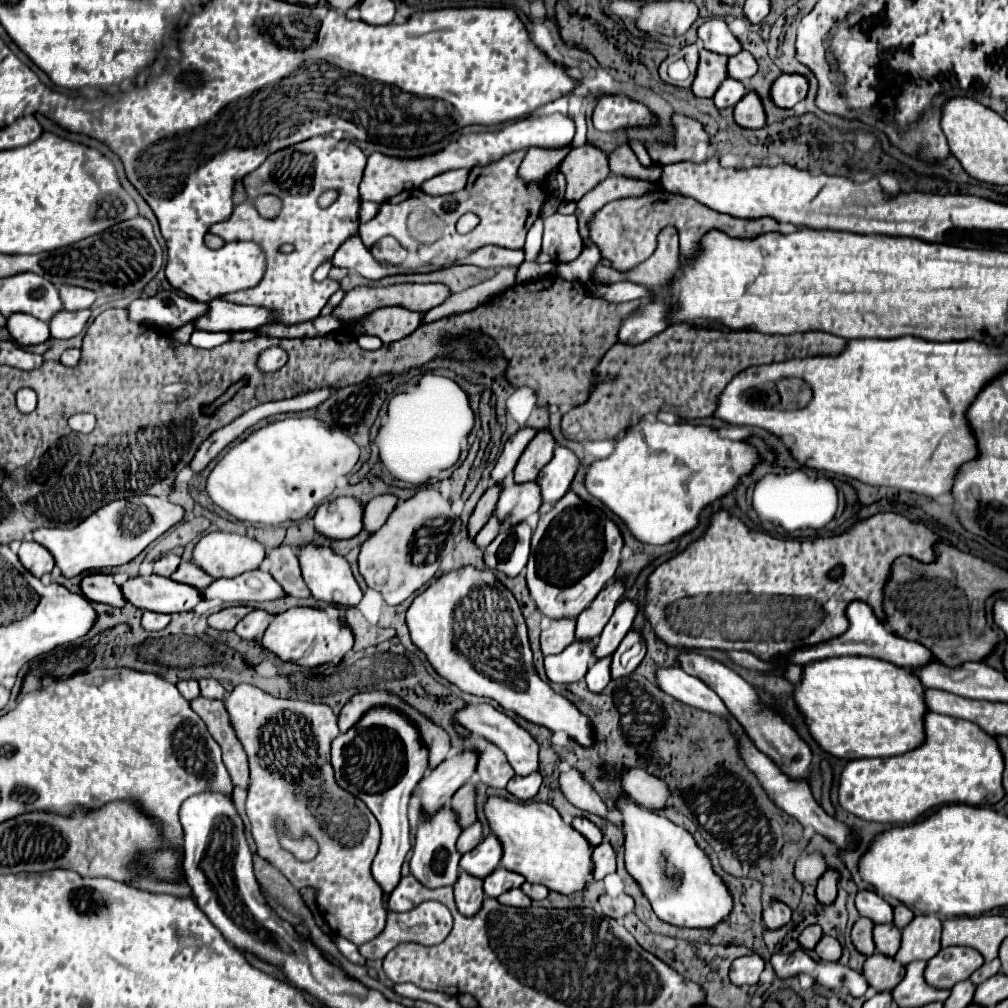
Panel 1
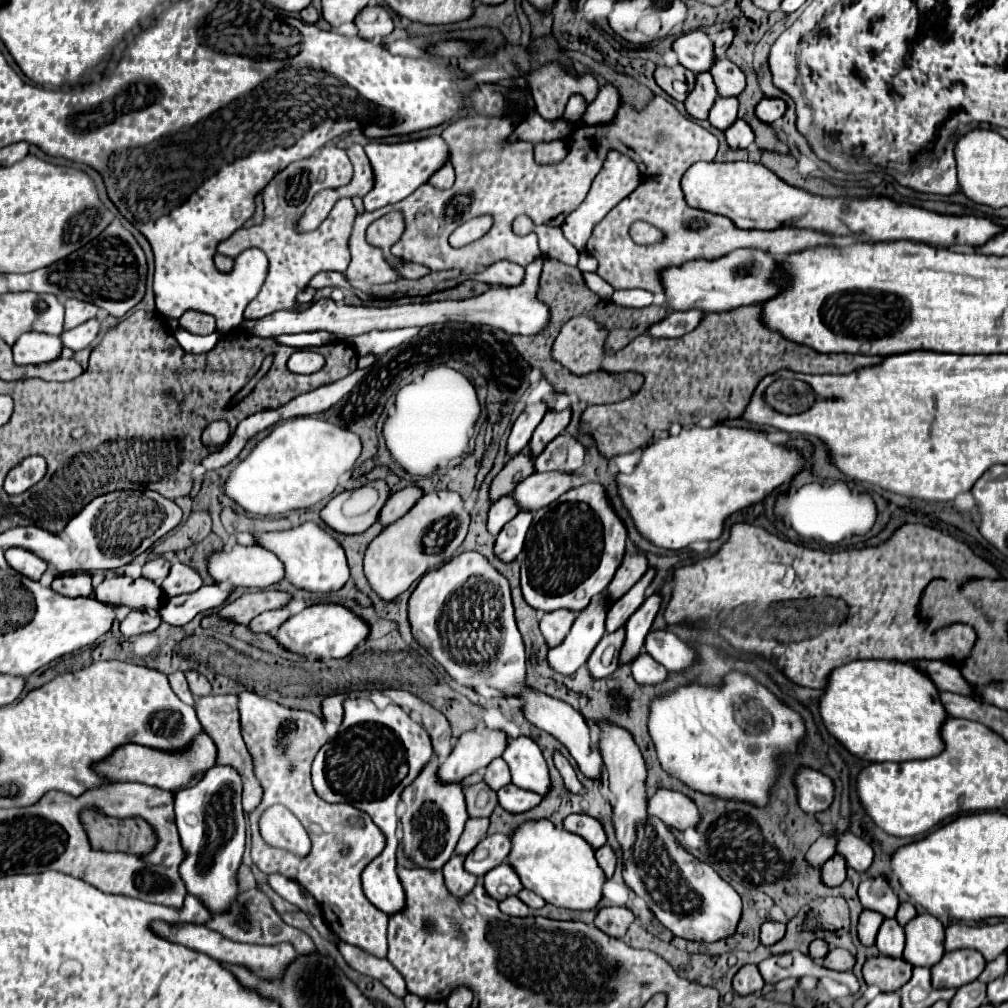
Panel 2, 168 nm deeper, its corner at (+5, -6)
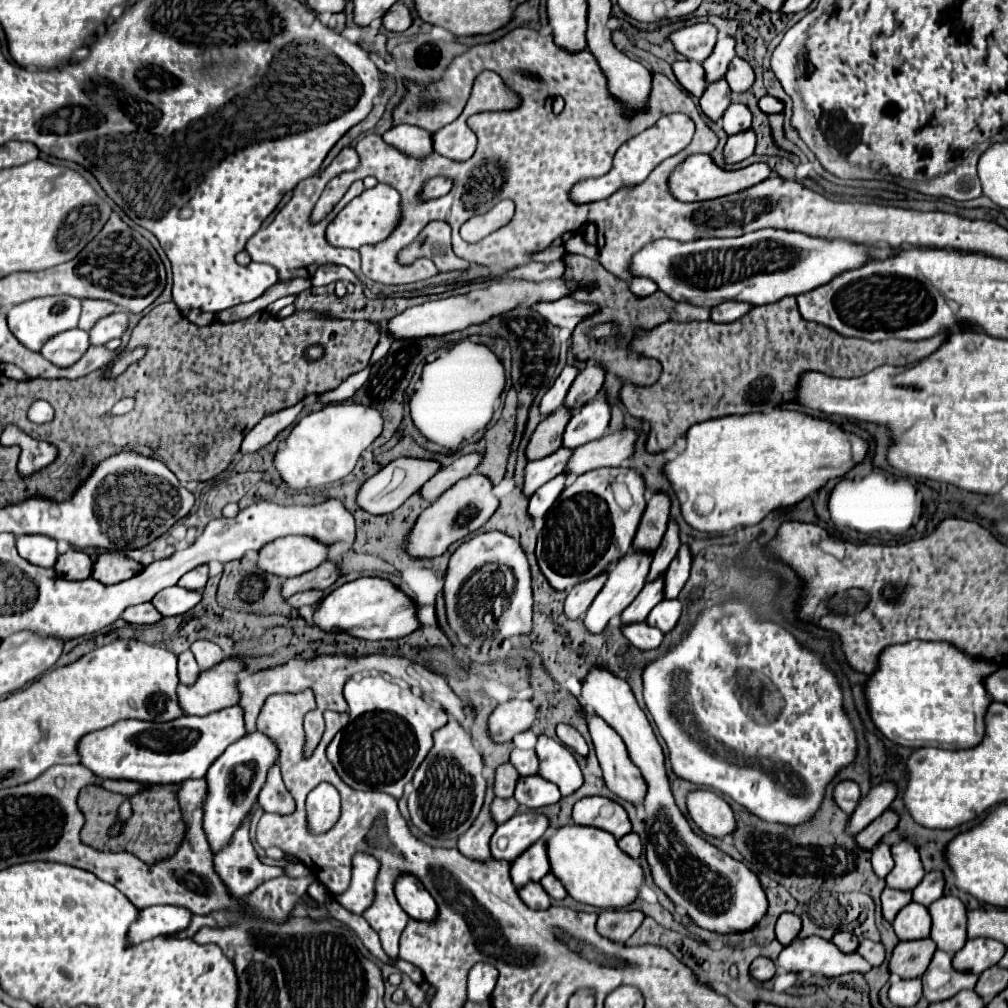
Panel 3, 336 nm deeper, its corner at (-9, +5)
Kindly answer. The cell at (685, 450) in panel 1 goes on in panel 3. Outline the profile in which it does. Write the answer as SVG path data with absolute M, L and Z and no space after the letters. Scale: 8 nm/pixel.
M774 409L770 413L728 415L692 425L686 433L686 449L664 465L664 475L674 489L684 521L696 531L722 533L734 527L756 525L772 509L802 501L812 491L826 485L828 479L844 477L852 465L864 459L866 451L866 441L838 427L832 429L828 421L798 411Z

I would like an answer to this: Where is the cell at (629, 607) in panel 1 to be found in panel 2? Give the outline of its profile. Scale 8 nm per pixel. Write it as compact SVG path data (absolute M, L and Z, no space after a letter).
M648 568L646 574L644 574L644 578L640 578L636 582L636 586L630 588L630 592L626 592L622 598L618 598L612 604L612 608L608 612L608 618L606 618L606 632L614 632L614 630L618 630L620 626L624 626L628 622L628 618L646 600L646 590L652 584L654 576L656 576L656 568Z

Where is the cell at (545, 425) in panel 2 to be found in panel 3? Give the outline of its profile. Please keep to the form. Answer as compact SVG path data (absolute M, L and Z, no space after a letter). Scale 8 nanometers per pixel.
M588 365L574 379L574 383L564 399L564 407L568 407L570 411L582 409L588 401L592 401L598 395L602 383L604 383L604 369L596 367L596 365Z

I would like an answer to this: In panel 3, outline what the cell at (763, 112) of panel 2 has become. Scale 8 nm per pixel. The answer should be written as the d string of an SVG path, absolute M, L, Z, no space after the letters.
M766 95L766 97L762 97L762 99L760 99L758 107L760 107L764 113L772 115L772 113L782 113L782 109L784 109L784 103L782 103L780 99L772 97L772 95Z

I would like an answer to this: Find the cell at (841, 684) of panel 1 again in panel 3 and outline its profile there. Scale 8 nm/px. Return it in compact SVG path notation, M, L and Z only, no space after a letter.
M948 643L890 645L878 655L876 671L864 687L870 719L886 739L902 747L974 747L984 735L984 711L990 703L984 677L996 669L996 663L968 657Z

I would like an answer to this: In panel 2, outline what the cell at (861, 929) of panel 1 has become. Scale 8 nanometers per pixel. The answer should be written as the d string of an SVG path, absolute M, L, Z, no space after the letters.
M864 910L860 914L860 922L858 922L858 938L864 946L872 946L878 934L878 928L882 924L882 914L874 912L874 910Z

